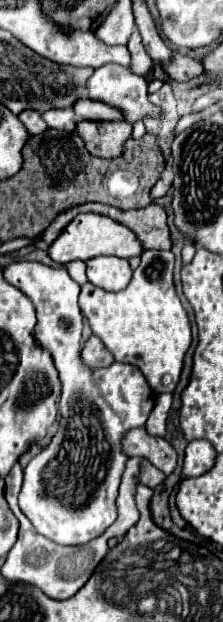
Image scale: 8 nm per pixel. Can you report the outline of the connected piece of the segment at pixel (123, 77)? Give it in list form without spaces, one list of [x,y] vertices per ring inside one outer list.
[[[109,63],[101,69],[97,69],[89,81],[87,81],[87,95],[89,99],[93,101],[101,101],[105,105],[111,105],[115,109],[119,109],[123,113],[123,119],[127,123],[137,123],[137,121],[147,121],[147,119],[159,119],[163,115],[161,107],[153,105],[149,99],[147,99],[147,81],[145,77],[141,75],[135,75],[131,69],[127,67],[121,67],[121,65],[115,65],[115,63]]]

